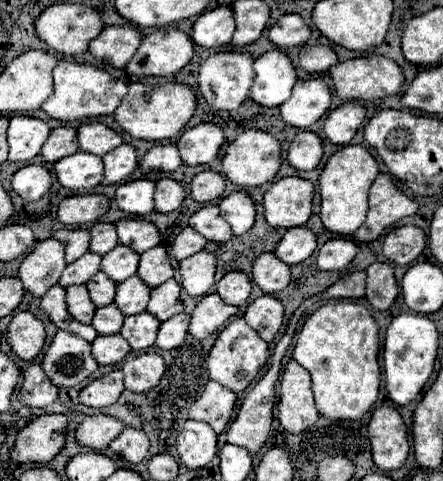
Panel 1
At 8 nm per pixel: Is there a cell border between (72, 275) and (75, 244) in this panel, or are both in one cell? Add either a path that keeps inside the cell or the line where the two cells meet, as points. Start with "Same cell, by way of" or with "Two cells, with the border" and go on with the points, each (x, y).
Two cells, with the border (67, 265), (73, 264), (74, 262), (76, 262), (76, 260), (78, 260), (78, 258), (81, 258), (84, 254), (86, 254), (86, 252), (89, 251)

